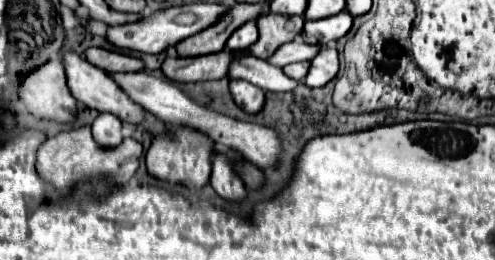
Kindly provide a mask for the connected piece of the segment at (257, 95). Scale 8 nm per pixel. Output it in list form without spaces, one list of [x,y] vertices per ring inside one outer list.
[[[231,80],[231,94],[235,104],[247,114],[257,114],[265,104],[265,92],[245,80]]]

